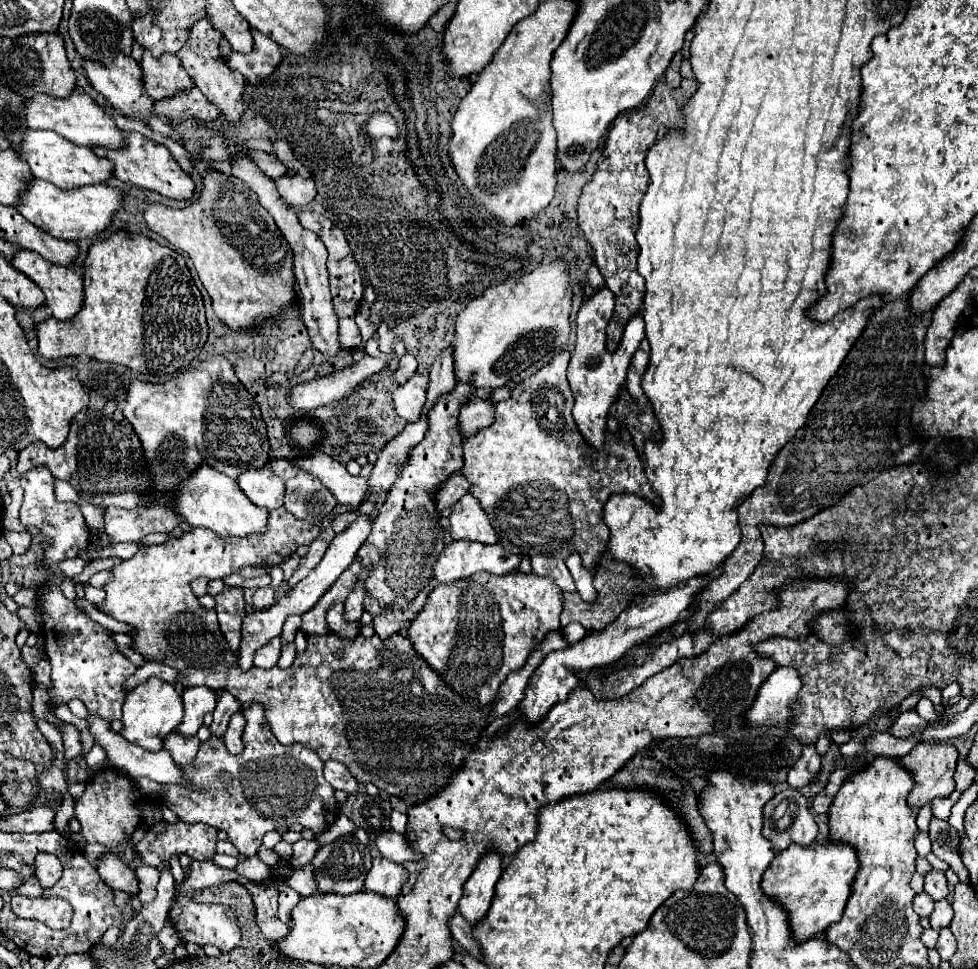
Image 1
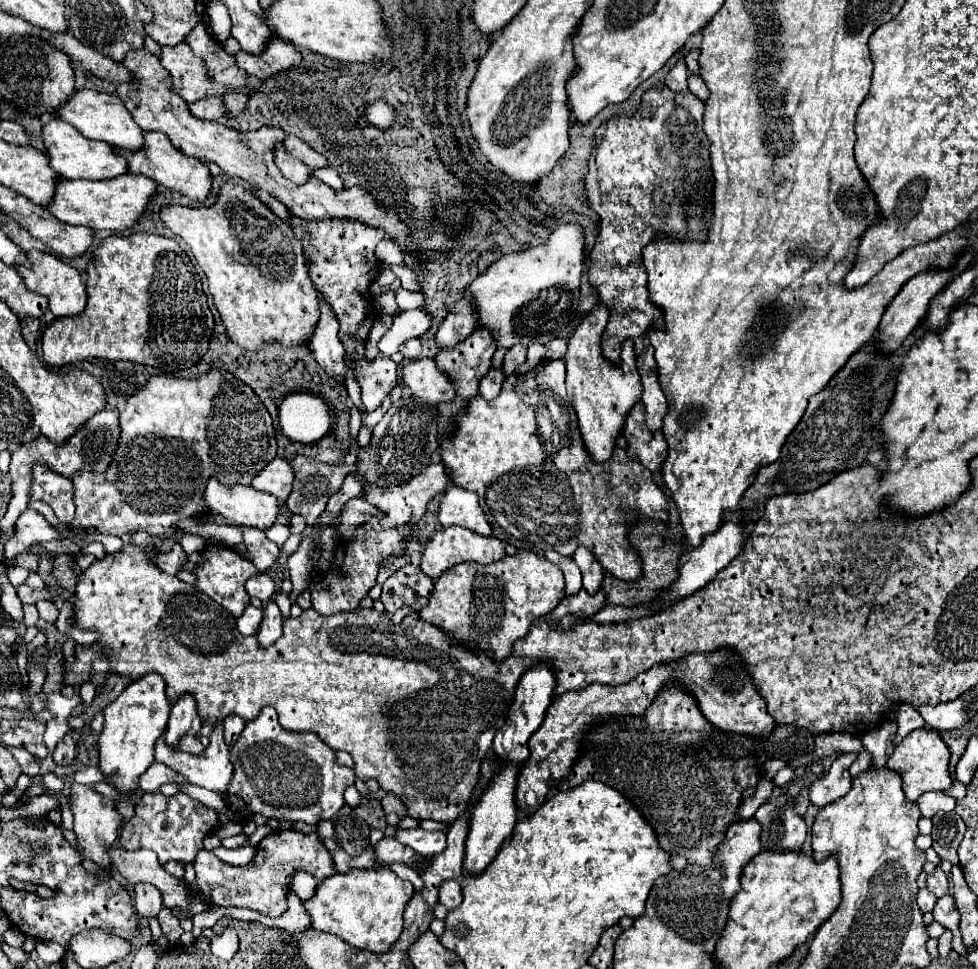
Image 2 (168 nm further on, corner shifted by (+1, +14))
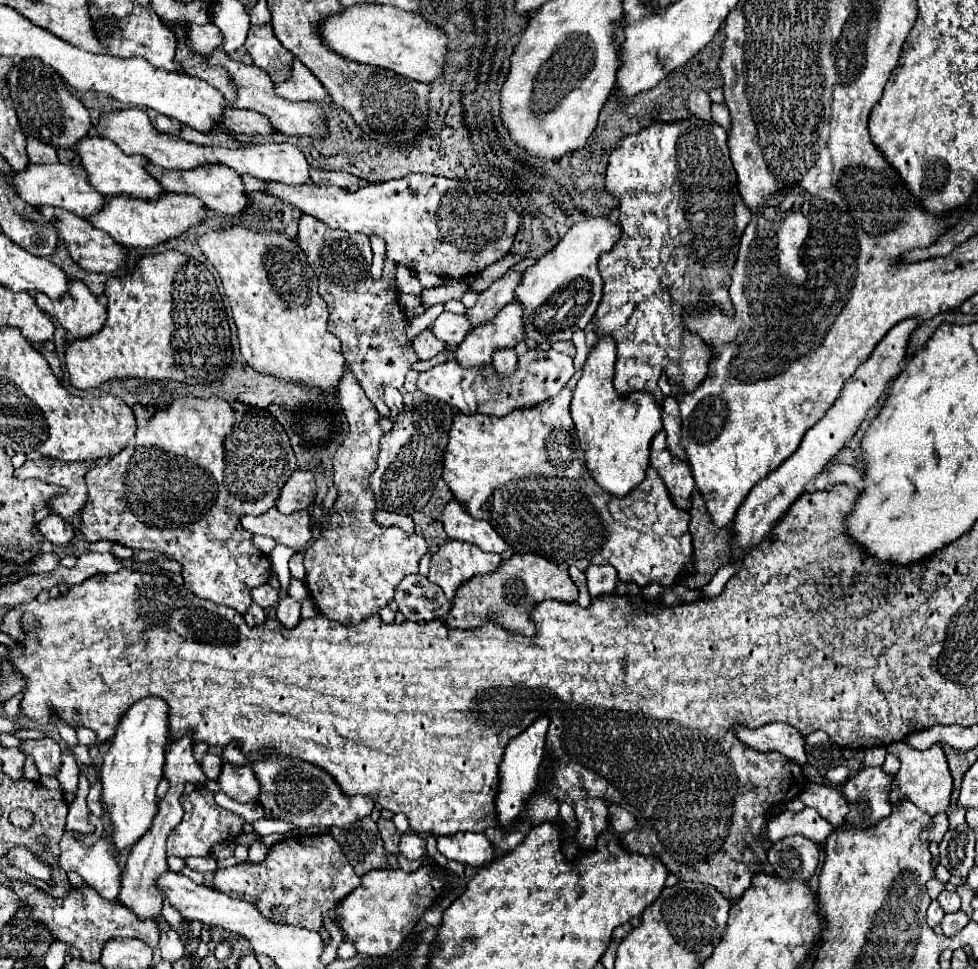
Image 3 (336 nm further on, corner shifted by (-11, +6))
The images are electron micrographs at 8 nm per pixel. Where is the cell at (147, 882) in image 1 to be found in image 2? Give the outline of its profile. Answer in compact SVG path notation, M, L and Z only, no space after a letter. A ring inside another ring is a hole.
M137 884L135 886L135 908L139 916L157 916L161 910L161 894L151 884Z

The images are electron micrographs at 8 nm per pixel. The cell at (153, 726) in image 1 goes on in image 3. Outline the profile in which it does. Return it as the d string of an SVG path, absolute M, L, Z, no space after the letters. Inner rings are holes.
M155 696L143 698L125 712L111 740L111 748L103 756L103 764L99 768L103 786L101 800L111 818L111 842L117 854L131 850L151 828L151 822L157 814L155 790L163 778L163 762L169 744L167 736L167 704Z

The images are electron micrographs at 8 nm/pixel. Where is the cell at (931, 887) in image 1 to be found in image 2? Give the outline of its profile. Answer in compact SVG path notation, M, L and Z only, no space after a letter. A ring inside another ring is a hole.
M937 866L929 876L927 876L927 888L939 898L943 894L949 892L949 884L947 884L947 874L941 870L941 866Z

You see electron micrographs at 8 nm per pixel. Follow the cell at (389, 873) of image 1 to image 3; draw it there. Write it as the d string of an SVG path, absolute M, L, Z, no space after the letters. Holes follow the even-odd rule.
M405 832L401 836L401 844L399 844L399 852L409 858L409 860L419 860L427 854L425 850L425 836L423 834L415 834L415 832Z

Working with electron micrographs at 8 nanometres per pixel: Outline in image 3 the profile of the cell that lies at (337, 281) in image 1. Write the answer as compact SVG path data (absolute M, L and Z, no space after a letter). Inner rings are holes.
M301 216L297 244L307 256L307 264L313 268L319 280L319 294L327 302L329 324L327 330L341 340L343 354L355 376L365 390L367 398L379 410L381 416L389 416L389 408L383 400L383 388L401 388L411 364L419 362L411 340L407 340L407 320L399 306L399 290L395 284L395 262L385 260L385 268L379 280L371 278L371 246L365 234L347 234L345 230L329 228L315 216Z

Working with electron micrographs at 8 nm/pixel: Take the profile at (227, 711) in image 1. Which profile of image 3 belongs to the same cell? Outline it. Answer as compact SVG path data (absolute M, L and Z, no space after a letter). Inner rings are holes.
M223 764L219 776L219 788L237 802L257 802L259 800L259 780L253 770Z

